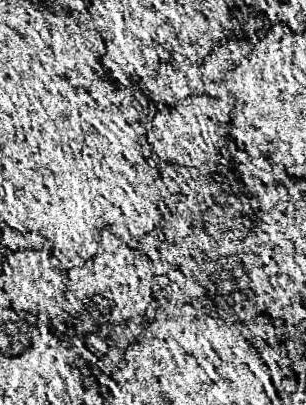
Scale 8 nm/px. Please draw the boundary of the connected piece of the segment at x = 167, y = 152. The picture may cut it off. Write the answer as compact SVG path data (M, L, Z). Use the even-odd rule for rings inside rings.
M193 93L183 97L177 105L165 105L155 113L153 129L147 137L155 155L171 165L181 167L203 167L219 155L225 141L225 131L229 123L229 103L227 99L211 97L205 93Z

